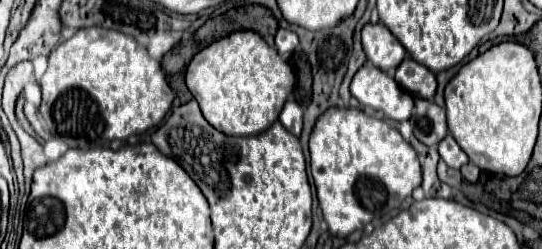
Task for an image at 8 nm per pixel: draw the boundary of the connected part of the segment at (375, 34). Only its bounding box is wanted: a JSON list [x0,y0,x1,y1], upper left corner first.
[361,24,405,72]

